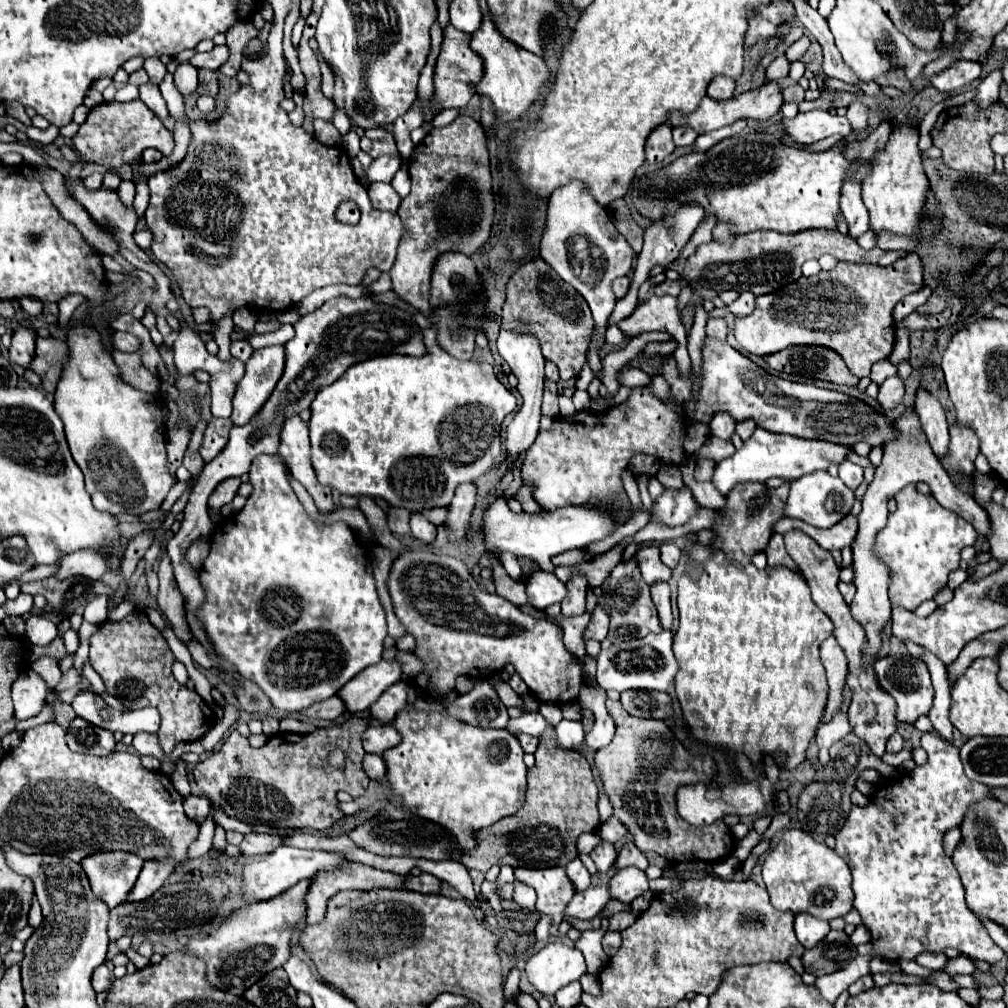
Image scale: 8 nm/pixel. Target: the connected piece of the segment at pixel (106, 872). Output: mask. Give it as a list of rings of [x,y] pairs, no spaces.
[[[123,851],[95,853],[85,857],[81,861],[81,867],[85,869],[95,895],[109,907],[117,907],[133,889],[143,867],[143,859]]]

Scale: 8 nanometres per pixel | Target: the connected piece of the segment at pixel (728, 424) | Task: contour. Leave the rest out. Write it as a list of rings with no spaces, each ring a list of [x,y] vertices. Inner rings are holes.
[[[715,413],[711,419],[711,435],[721,439],[731,439],[735,431],[735,421],[729,413]]]

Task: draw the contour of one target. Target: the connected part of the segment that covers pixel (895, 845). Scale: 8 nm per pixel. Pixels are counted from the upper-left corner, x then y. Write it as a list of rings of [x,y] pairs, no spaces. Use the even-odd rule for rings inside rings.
[[[923,733],[921,745],[929,753],[927,763],[917,765],[913,771],[901,773],[895,779],[889,779],[881,787],[877,787],[869,799],[869,805],[853,807],[847,815],[843,829],[835,835],[837,839],[835,851],[847,861],[853,873],[853,893],[855,893],[853,907],[859,911],[863,925],[871,933],[873,953],[857,955],[847,967],[817,979],[815,985],[821,997],[829,1003],[835,1003],[835,999],[859,977],[871,975],[869,963],[875,957],[887,961],[915,961],[917,955],[925,951],[943,953],[947,947],[955,947],[963,955],[987,963],[997,963],[1005,957],[1003,949],[995,945],[995,941],[989,937],[979,917],[967,907],[959,873],[951,857],[947,857],[943,851],[943,833],[953,827],[961,827],[971,805],[985,799],[993,799],[991,789],[967,779],[967,775],[963,773],[959,749],[949,741],[941,739],[935,733]]]

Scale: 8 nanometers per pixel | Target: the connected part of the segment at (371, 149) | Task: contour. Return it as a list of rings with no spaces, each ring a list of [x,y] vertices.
[[[363,135],[361,137],[361,149],[367,151],[373,159],[381,157],[381,155],[393,155],[393,153],[397,153],[393,135],[387,135],[385,139],[379,139],[379,141],[373,141],[373,139],[369,139],[369,137]]]

